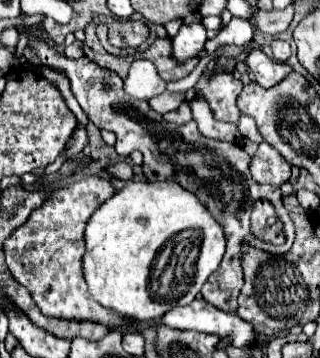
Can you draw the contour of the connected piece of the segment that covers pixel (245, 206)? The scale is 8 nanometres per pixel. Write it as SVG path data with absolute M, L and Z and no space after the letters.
M28 33L28 43L34 49L36 57L42 61L42 65L62 71L70 79L72 93L74 93L76 101L80 103L82 111L86 113L86 117L98 129L108 129L108 131L116 133L116 137L118 137L116 153L118 155L128 155L134 149L138 149L144 155L144 173L148 179L176 177L176 181L180 181L180 185L184 189L190 189L192 193L196 193L200 197L200 201L206 203L206 207L216 217L216 221L220 221L220 225L224 227L224 233L226 233L226 241L228 241L226 255L220 263L220 269L202 287L202 297L208 299L210 305L214 305L226 313L236 313L236 309L238 309L236 299L244 285L242 245L246 243L256 249L264 249L266 253L272 253L272 255L284 255L292 247L294 223L292 223L290 215L286 215L288 229L284 231L284 235L286 235L284 245L278 245L278 247L266 245L250 233L250 211L252 211L252 203L256 199L264 197L264 199L272 201L278 207L280 221L284 221L282 213L286 213L286 209L282 205L280 187L260 185L260 183L252 181L252 175L250 175L250 159L252 157L242 149L240 143L222 143L222 141L208 139L208 137L200 135L194 121L190 121L186 125L174 125L174 123L164 121L156 111L152 111L152 107L148 105L146 99L130 97L122 89L122 79L114 71L96 65L88 57L68 59L56 47L52 47L50 41L40 39L32 33Z

